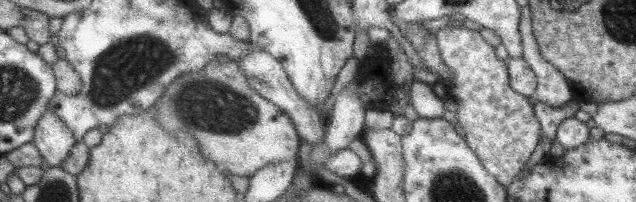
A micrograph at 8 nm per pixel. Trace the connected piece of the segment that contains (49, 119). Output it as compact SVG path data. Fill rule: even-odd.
M47 108L42 117L36 122L32 144L40 154L43 162L49 167L60 167L60 162L68 156L72 146L75 144L75 140L69 129L62 125L59 117L51 114Z

